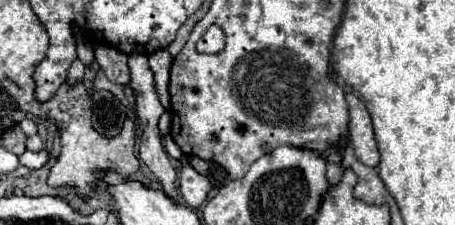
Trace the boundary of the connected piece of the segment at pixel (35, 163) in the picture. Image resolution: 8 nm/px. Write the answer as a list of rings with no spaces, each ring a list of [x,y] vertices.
[[[45,150],[35,152],[33,156],[27,156],[27,152],[23,152],[23,154],[19,156],[19,164],[25,166],[25,168],[31,168],[31,170],[37,170],[37,168],[45,166],[45,162],[47,162],[47,152],[45,152]]]

